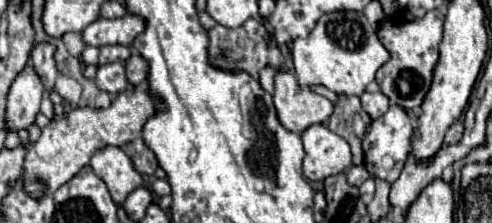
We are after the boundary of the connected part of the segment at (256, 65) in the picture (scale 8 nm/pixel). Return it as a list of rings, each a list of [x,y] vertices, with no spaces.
[[[248,19],[244,25],[240,25],[236,29],[216,25],[214,29],[208,31],[208,37],[210,37],[210,43],[208,43],[210,65],[214,65],[222,71],[230,71],[230,73],[244,71],[252,79],[258,79],[262,67],[270,65],[270,67],[274,67],[274,71],[280,71],[280,67],[286,61],[286,57],[282,55],[282,51],[278,47],[268,45],[268,29],[262,23],[258,23],[256,19]]]

